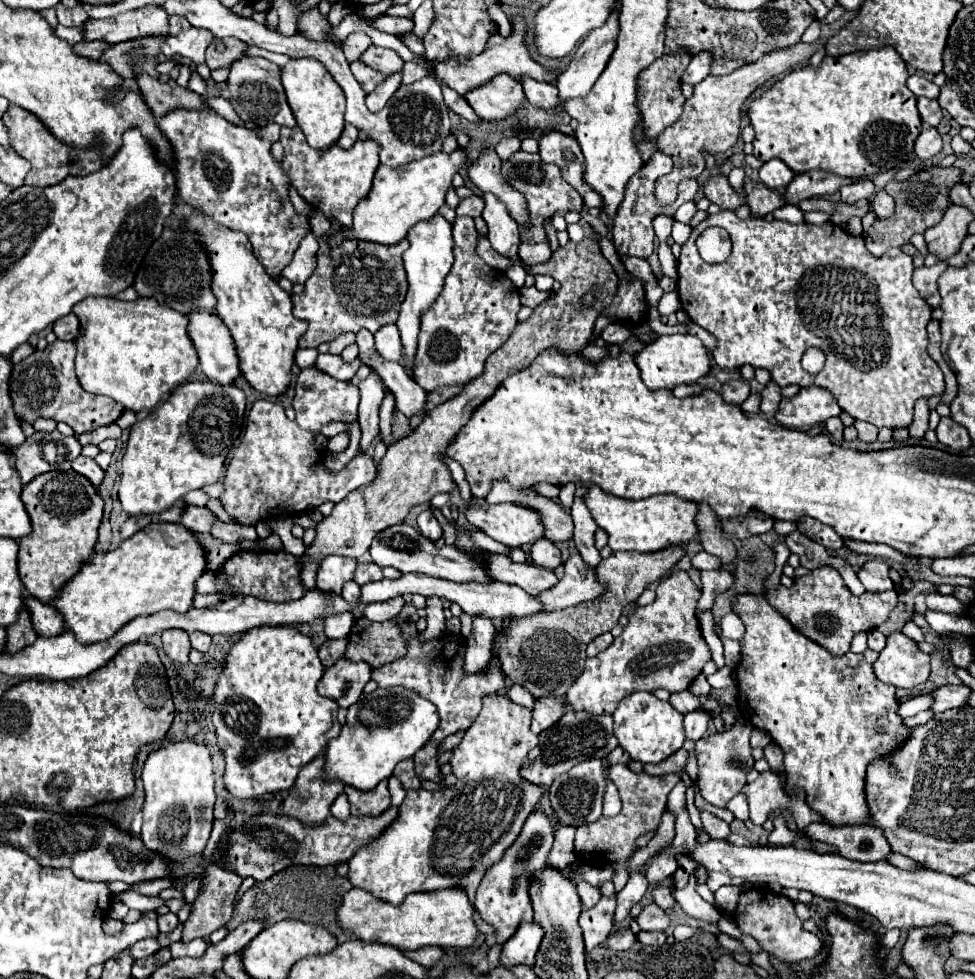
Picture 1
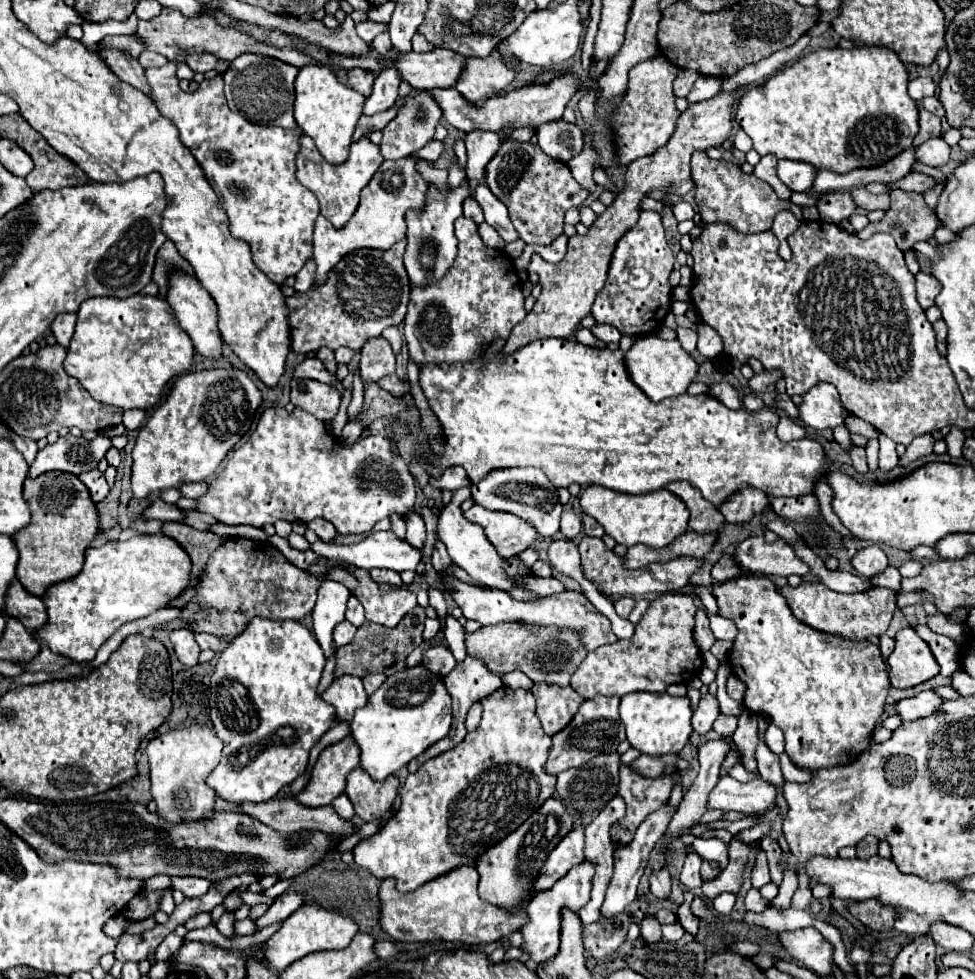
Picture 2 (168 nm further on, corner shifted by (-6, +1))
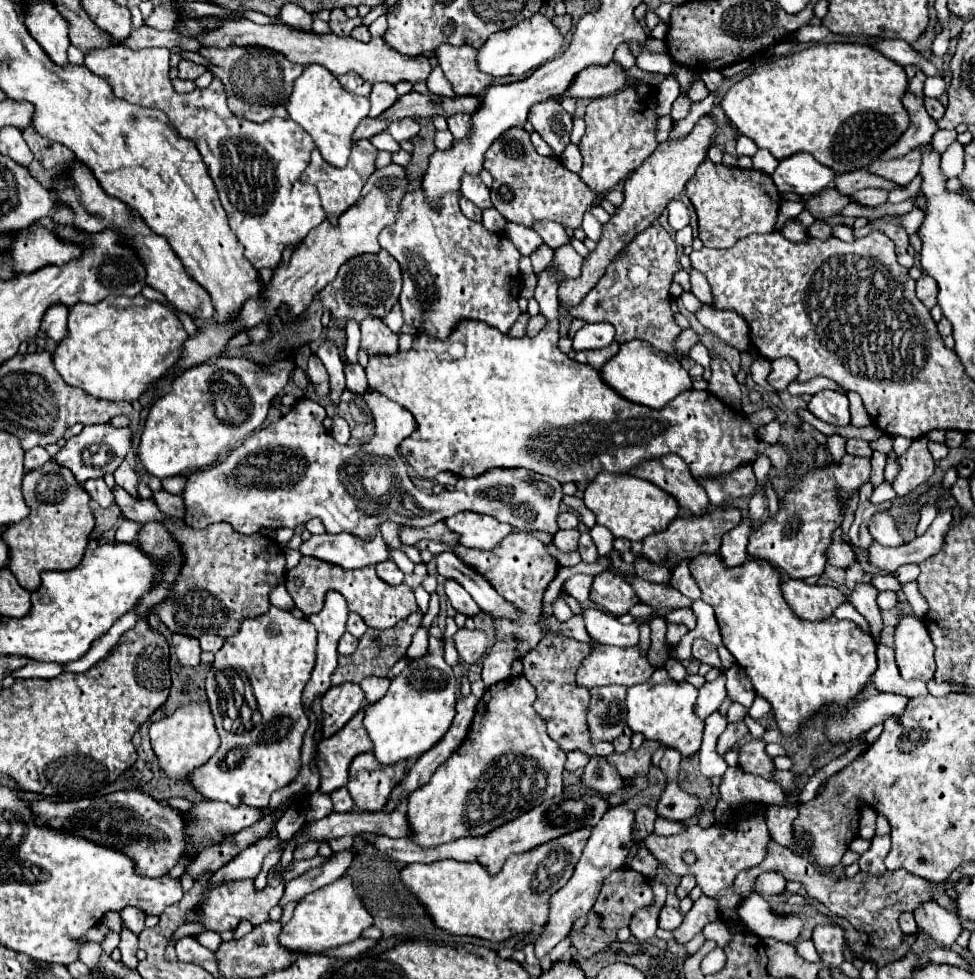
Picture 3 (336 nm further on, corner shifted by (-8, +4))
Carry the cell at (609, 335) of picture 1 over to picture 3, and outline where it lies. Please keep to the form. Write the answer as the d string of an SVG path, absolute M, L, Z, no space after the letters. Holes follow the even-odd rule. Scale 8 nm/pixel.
M608 322L586 324L574 336L574 350L596 350L614 342L614 328Z

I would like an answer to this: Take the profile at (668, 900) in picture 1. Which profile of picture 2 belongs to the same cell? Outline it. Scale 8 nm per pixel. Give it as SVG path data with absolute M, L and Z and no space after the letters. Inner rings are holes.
M666 867L652 871L650 875L650 893L658 899L666 899L670 895L670 873Z

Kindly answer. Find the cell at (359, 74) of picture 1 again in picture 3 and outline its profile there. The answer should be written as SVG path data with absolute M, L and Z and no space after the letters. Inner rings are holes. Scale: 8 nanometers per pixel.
M348 72L348 74L342 74L338 76L340 84L348 90L348 92L354 92L354 94L360 94L360 96L370 96L370 84L366 80L362 80L356 72Z

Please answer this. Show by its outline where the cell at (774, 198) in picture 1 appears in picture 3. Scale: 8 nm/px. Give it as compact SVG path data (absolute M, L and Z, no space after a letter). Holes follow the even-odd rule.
M706 160L688 180L686 192L698 214L698 238L708 248L732 248L744 236L776 230L780 192L774 180L760 170L730 168Z

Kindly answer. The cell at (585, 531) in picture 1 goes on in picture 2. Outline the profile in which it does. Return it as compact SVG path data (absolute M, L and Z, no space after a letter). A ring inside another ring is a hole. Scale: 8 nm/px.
M562 513L562 521L560 521L560 531L562 531L562 535L564 537L574 537L574 535L578 535L580 533L580 529L582 529L582 519L580 519L580 515L576 515L576 513Z

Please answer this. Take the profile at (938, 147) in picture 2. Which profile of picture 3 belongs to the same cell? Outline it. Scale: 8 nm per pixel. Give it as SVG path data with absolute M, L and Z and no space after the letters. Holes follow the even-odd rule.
M926 144L926 146L918 146L914 150L910 150L906 156L902 156L900 160L890 160L890 162L882 162L882 160L874 160L868 170L872 174L878 174L878 176L884 176L896 184L902 184L906 186L920 170L920 158L922 158L922 152L924 150L932 150L932 144Z

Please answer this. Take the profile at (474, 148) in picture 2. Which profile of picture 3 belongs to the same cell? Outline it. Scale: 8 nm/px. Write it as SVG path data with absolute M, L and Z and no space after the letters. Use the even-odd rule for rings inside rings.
M456 114L448 118L448 128L456 140L470 136L470 118L472 118L470 114Z

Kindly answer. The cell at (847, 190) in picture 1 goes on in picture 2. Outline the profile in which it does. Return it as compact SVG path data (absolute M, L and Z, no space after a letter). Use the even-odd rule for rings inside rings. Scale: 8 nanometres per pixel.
M832 191L826 195L818 197L818 211L820 211L820 219L822 221L830 221L834 225L838 225L842 219L848 219L850 213L854 213L856 205L850 197L848 191Z

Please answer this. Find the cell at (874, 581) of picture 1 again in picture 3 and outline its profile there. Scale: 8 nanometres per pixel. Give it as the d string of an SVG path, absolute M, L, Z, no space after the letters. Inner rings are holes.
M838 528L832 536L832 548L828 550L828 562L834 564L834 566L840 566L840 568L850 568L858 562L858 556L854 552L854 548L850 544L846 544L842 540L842 530Z

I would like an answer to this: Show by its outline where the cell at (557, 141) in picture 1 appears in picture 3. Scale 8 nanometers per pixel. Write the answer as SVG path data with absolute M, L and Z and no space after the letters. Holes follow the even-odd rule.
M544 100L540 104L534 104L532 112L528 114L528 120L542 136L542 140L554 150L556 156L560 156L570 144L572 116L560 106L560 102Z

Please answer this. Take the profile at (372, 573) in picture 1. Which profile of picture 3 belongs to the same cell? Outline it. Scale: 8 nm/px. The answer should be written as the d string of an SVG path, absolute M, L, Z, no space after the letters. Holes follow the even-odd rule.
M386 560L384 564L376 564L376 574L384 580L384 582L388 582L388 584L400 584L402 580L404 580L404 574L400 572L400 568L392 562L392 560Z

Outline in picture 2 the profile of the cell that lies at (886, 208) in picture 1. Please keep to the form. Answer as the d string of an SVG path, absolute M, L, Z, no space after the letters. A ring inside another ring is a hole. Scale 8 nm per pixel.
M856 187L850 191L854 203L866 211L874 211L874 209L888 209L890 207L890 195L888 193L880 193L880 195L874 195L870 191L866 191L864 187Z

